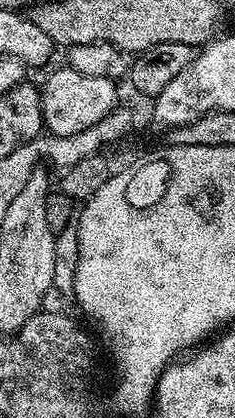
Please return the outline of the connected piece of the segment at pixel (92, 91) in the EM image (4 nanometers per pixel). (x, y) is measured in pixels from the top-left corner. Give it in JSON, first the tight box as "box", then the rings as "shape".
{"box":[41,67,118,136],"shape":[[[62,67],[57,69],[41,90],[41,119],[44,128],[52,136],[79,135],[79,131],[87,131],[87,127],[95,127],[99,119],[103,119],[112,109],[118,108],[118,82],[111,77],[96,77],[95,75],[79,75],[79,71]]]}

